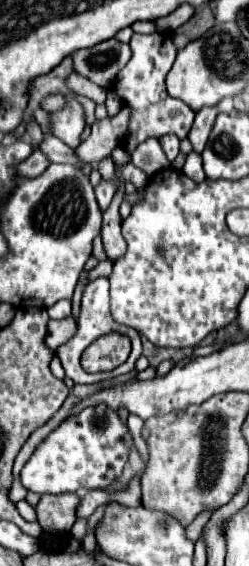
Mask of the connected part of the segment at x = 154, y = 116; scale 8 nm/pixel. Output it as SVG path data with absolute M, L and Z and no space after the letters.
M155 32L149 36L133 34L129 44L131 44L133 56L127 62L127 66L117 74L113 84L113 90L121 96L121 100L127 106L131 106L131 122L125 136L125 150L133 152L137 144L141 144L151 136L161 138L165 134L175 134L181 140L187 138L193 126L195 112L185 102L171 98L165 88L165 76L171 70L177 54L177 48L173 46L173 38L163 32Z

